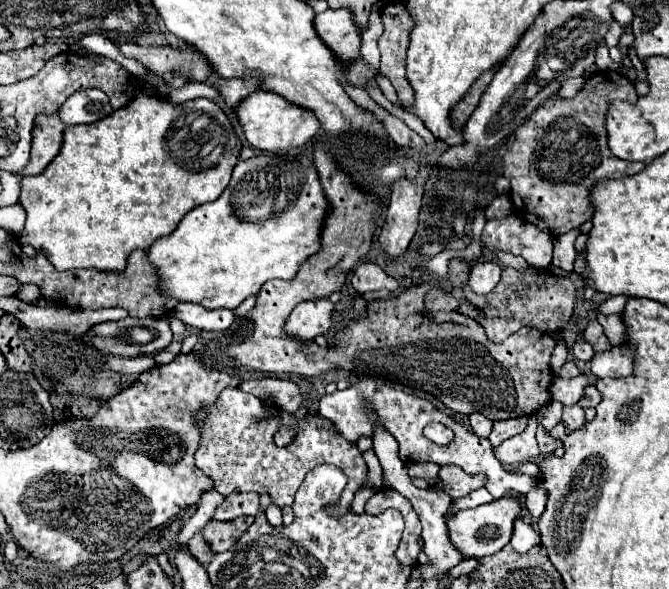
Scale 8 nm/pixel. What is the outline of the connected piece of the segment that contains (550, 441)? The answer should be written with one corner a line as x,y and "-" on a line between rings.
539,426
539,430
537,430
537,444
539,444
539,452
541,452
543,456
545,456
545,454
551,454
551,452
557,450
557,448
561,448
561,442
555,440
555,438
551,438
549,432
543,430
543,426

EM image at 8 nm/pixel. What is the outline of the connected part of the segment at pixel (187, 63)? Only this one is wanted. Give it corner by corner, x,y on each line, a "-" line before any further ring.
135,42
121,44
119,50
127,58
135,58
149,72
163,76
165,72
177,72
187,82
205,82
215,70
193,46
141,46

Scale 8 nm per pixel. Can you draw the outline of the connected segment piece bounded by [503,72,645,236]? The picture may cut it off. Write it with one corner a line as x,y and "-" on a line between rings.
597,72
575,98
555,100
567,102
567,114
543,116
541,104
529,120
511,134
503,156
503,176
509,178
511,192
521,196
545,232
557,236
587,222
593,216
589,190
599,178
625,178
645,168
645,162
625,162
611,154
605,132
605,114
611,100
635,104
635,84
627,76
617,76
617,72

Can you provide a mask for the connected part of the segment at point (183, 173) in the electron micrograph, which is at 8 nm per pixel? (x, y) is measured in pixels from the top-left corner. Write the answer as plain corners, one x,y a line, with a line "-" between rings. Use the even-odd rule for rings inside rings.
137,91
125,108
115,110
107,118
93,124
67,126
61,152
51,164
41,174
21,180
19,204
27,212
27,222
19,242
45,254
57,270
95,268
121,272
133,250
149,250
159,236
171,234
189,210
221,196
231,180
239,152
241,142
229,118
213,100
197,98
171,104

